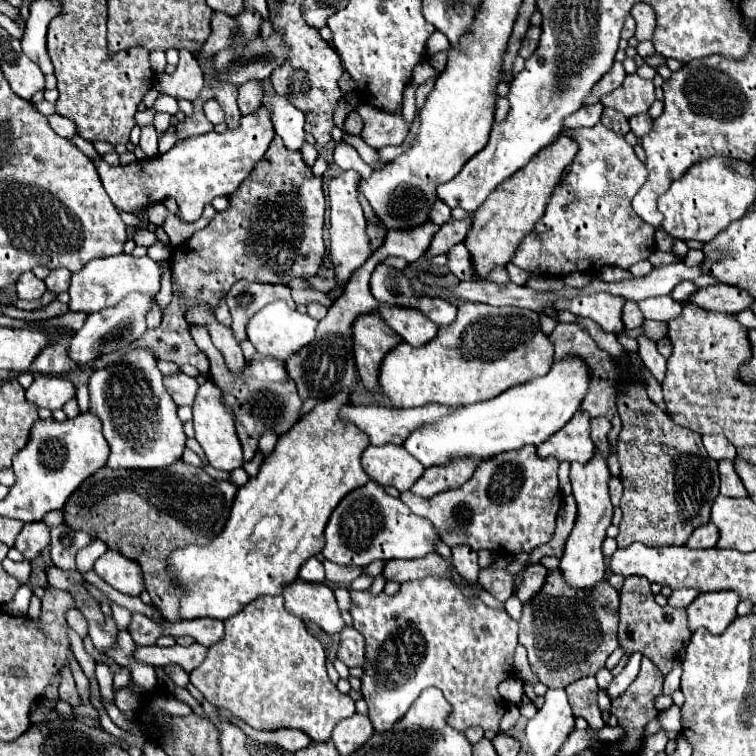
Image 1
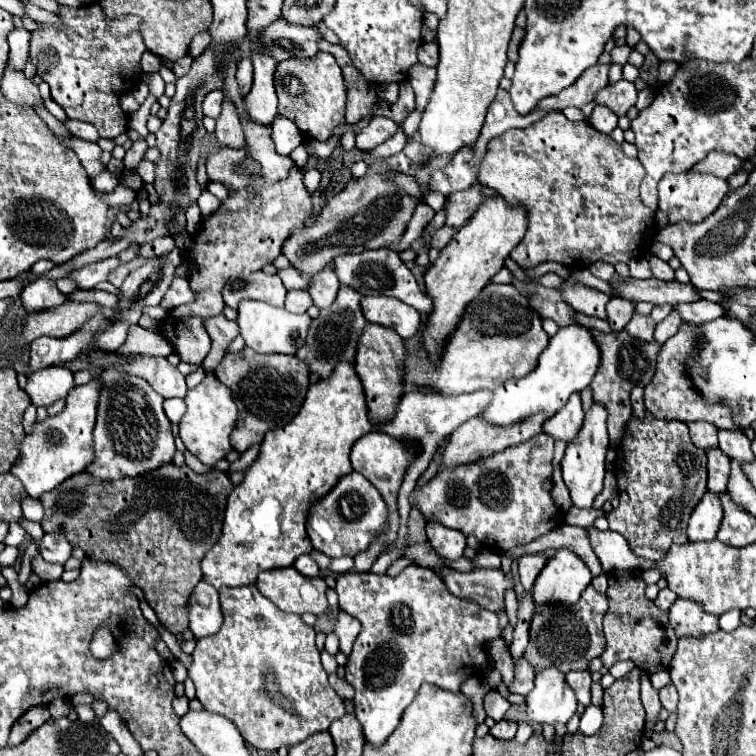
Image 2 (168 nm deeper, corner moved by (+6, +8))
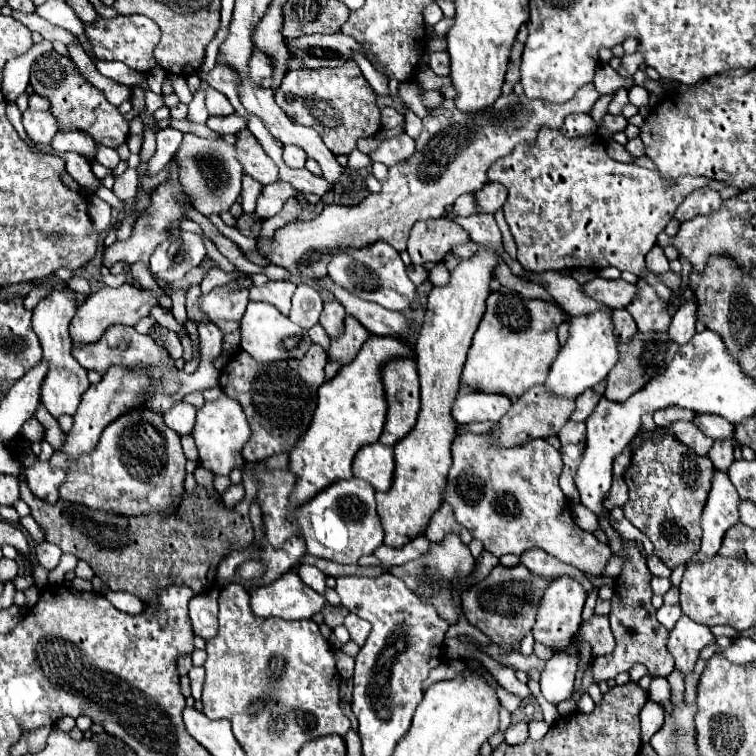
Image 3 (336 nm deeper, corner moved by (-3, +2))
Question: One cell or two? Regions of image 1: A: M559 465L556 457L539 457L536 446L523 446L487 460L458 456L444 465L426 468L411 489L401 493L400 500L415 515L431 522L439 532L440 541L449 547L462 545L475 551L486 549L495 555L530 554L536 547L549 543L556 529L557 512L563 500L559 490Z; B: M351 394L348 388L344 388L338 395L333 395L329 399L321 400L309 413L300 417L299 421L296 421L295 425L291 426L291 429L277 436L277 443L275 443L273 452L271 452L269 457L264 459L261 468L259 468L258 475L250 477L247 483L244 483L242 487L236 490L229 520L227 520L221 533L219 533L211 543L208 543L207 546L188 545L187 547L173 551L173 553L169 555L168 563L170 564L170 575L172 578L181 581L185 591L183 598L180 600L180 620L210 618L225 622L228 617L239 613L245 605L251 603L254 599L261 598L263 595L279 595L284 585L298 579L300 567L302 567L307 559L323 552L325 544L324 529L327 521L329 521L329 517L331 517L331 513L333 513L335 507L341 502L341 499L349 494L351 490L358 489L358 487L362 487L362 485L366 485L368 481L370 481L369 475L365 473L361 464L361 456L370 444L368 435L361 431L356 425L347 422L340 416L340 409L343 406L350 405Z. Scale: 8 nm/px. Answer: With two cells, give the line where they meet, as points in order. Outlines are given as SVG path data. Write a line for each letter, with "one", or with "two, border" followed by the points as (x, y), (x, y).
A: two, border (484, 460), (474, 469), (470, 477), (456, 488), (442, 490), (427, 497), (409, 490)
B: one

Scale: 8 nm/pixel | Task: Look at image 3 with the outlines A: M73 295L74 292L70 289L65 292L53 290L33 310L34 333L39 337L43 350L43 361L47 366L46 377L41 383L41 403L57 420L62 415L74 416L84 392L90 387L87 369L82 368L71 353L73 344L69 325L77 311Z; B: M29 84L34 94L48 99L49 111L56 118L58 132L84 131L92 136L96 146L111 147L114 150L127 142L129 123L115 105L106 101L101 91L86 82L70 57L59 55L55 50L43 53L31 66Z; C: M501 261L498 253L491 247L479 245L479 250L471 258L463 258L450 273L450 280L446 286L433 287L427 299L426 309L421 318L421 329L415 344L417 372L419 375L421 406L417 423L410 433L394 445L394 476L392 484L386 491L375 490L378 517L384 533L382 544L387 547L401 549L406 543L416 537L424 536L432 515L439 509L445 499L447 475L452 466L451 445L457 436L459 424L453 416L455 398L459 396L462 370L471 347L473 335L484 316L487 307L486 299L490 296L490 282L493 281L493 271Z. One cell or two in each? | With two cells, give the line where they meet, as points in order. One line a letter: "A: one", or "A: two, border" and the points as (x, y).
A: one
B: one
C: one

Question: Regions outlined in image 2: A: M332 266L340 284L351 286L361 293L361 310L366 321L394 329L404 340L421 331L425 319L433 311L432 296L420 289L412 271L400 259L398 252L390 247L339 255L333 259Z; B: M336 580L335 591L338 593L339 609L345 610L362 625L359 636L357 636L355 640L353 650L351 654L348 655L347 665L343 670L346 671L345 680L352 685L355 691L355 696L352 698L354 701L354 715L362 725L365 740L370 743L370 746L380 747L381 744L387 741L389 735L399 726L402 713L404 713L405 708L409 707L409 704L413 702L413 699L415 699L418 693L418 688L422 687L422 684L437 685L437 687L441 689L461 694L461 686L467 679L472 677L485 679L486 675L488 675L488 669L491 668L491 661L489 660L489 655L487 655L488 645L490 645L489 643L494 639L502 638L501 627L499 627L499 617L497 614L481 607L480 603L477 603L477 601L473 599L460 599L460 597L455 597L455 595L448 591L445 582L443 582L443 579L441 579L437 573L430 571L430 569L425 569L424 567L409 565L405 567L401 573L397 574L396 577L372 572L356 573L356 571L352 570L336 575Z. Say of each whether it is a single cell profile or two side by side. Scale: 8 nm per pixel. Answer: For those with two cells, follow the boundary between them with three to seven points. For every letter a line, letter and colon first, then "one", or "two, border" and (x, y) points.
A: two, border (362, 296), (378, 293), (393, 296), (413, 306), (425, 318)
B: one

